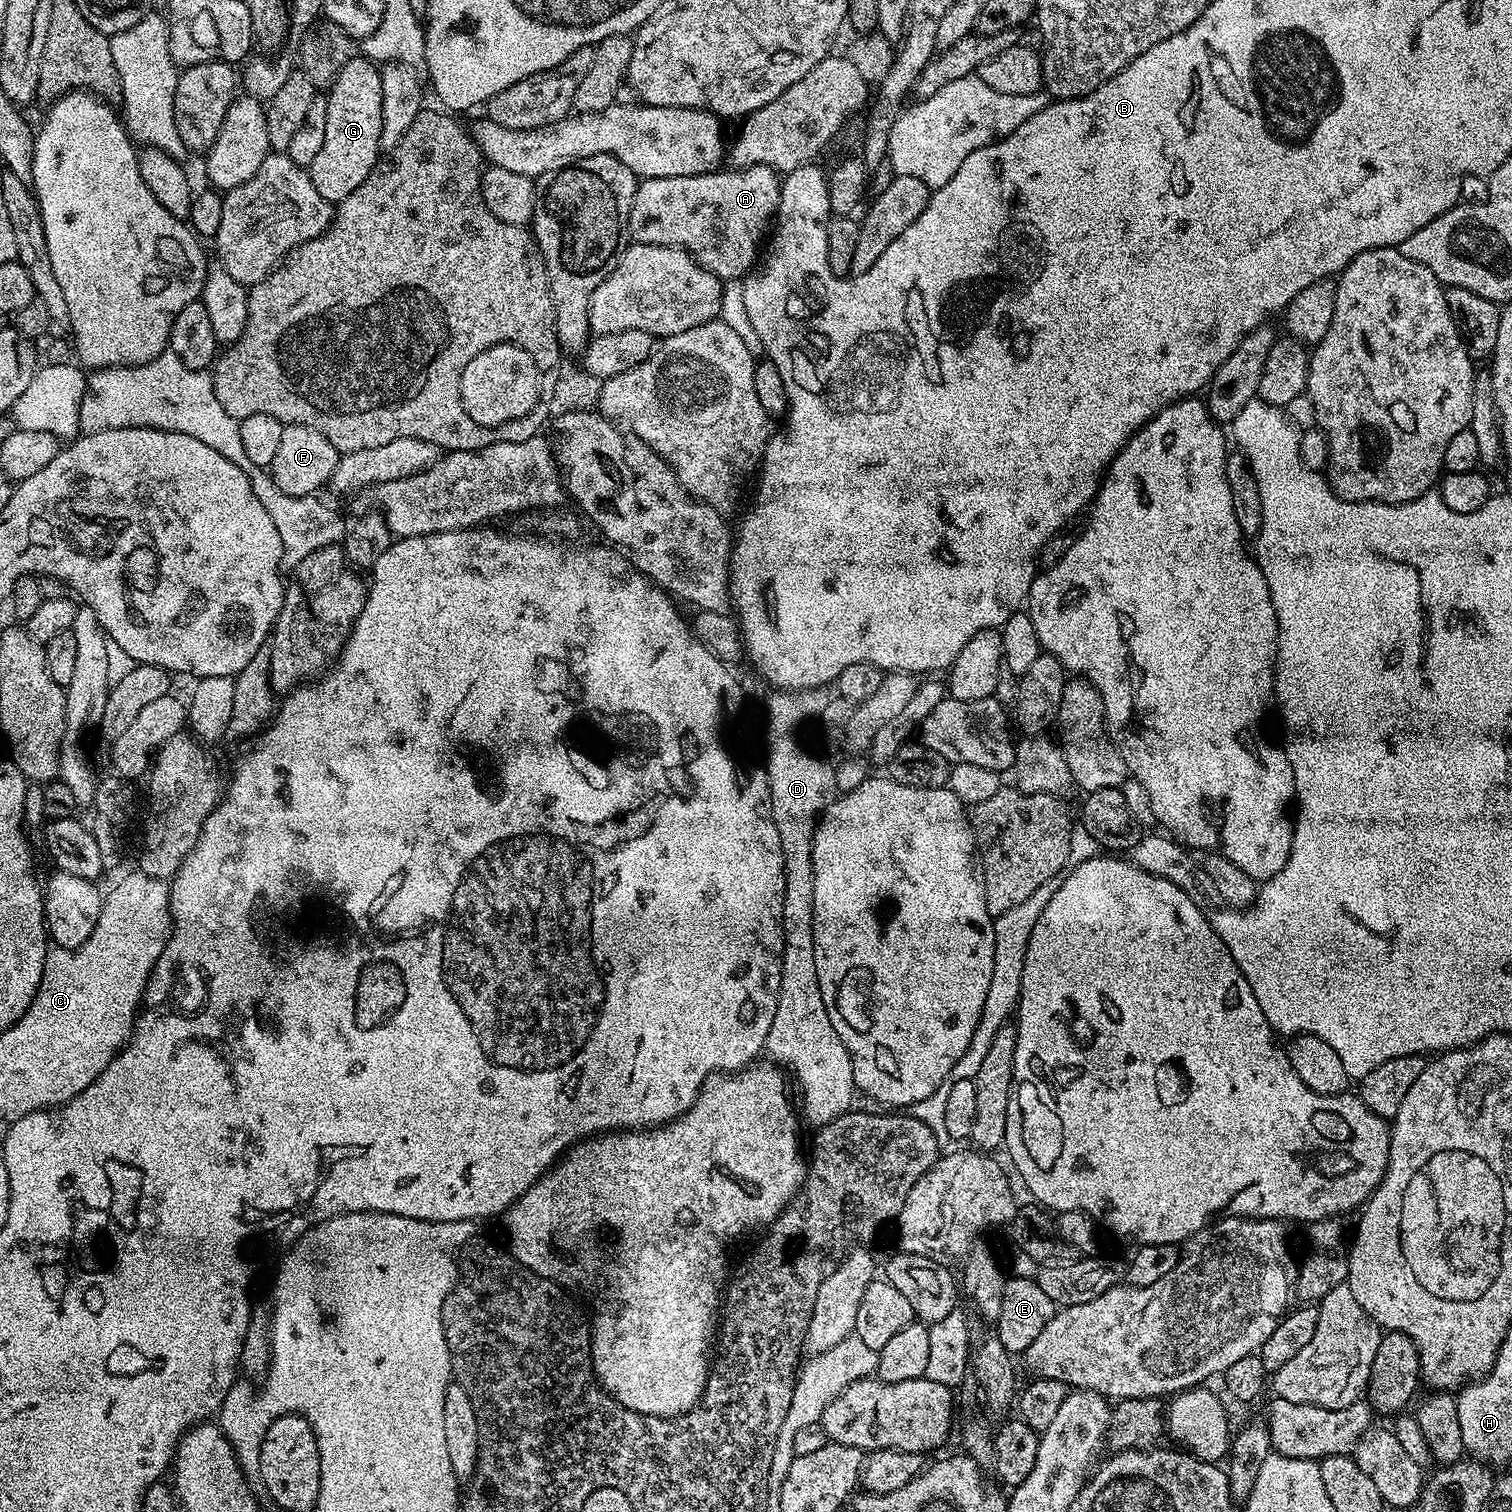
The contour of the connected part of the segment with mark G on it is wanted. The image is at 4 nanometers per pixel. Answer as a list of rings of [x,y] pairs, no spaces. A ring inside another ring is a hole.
[[[351,58],[336,76],[326,97],[326,136],[322,150],[306,168],[314,182],[314,190],[335,206],[345,200],[372,172],[381,155],[382,134],[382,78],[380,68],[367,58]]]

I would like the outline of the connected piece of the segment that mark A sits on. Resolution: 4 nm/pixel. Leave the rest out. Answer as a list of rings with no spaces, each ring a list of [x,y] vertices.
[[[761,164],[731,170],[732,172],[724,171],[713,170],[697,176],[641,179],[636,186],[628,219],[629,237],[637,244],[682,248],[690,253],[703,268],[710,270],[724,282],[747,276],[758,260],[756,247],[759,246],[760,239],[762,244],[776,215],[776,207],[780,201],[781,177],[776,169],[767,168]]]

